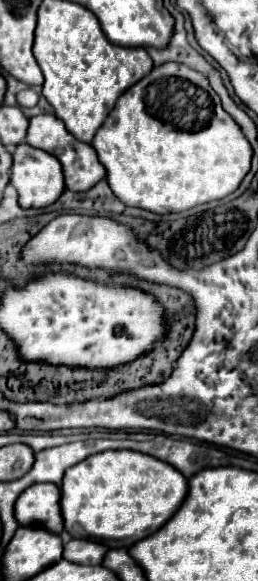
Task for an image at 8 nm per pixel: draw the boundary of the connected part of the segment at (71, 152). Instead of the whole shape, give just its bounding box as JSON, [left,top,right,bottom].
[26,114,104,190]

